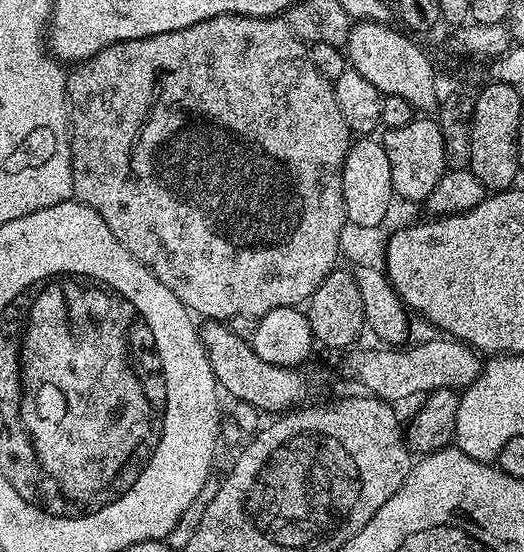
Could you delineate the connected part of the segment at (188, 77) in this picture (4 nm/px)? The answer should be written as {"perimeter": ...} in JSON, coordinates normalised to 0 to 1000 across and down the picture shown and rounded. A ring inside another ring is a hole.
{"perimeter":[[[414,29],[397,33],[389,40],[374,40],[374,47],[351,47],[351,54],[328,54],[313,62],[298,62],[265,72],[239,72],[235,80],[216,80],[198,91],[191,91],[174,101],[170,109],[155,111],[143,130],[135,129],[126,139],[126,179],[134,190],[134,277],[137,279],[137,337],[141,339],[139,361],[151,370],[166,370],[179,377],[198,402],[206,402],[206,417],[221,424],[229,446],[244,453],[279,484],[336,540],[344,540],[347,553],[363,560],[372,574],[393,580],[422,580],[435,583],[450,569],[473,569],[498,576],[529,558],[569,558],[590,545],[594,533],[607,524],[611,511],[634,491],[639,491],[637,478],[649,471],[649,417],[662,402],[660,382],[656,380],[656,344],[653,342],[653,310],[660,281],[672,259],[672,241],[666,228],[649,214],[649,192],[641,192],[641,170],[635,150],[595,120],[595,105],[584,74],[574,72],[548,47],[544,34],[531,29]]]}

